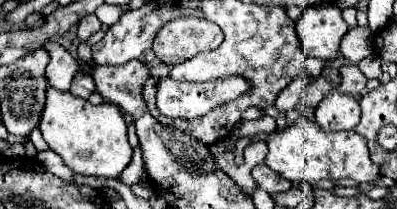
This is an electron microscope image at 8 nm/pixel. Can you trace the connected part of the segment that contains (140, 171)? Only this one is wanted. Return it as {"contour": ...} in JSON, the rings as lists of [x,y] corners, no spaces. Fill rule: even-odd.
{"contour":[[[137,147],[133,153],[133,161],[127,165],[127,169],[119,175],[119,181],[125,185],[133,185],[133,183],[141,183],[143,179],[147,179],[147,171],[141,159],[141,149]]]}

